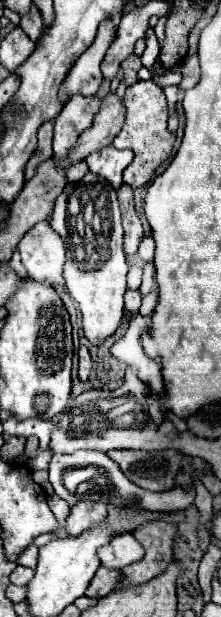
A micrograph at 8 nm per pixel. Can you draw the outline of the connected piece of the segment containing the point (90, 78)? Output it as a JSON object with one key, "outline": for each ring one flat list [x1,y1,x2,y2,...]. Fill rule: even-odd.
{"outline":[[104,20,100,24,100,30,98,30,94,44,76,60,76,64,68,72,68,76,62,84,62,94,68,94,68,96,96,94,98,86,102,84,100,62,102,62,106,50,110,48,110,44,114,42,114,38,116,38,114,26,110,24,110,20]]}

